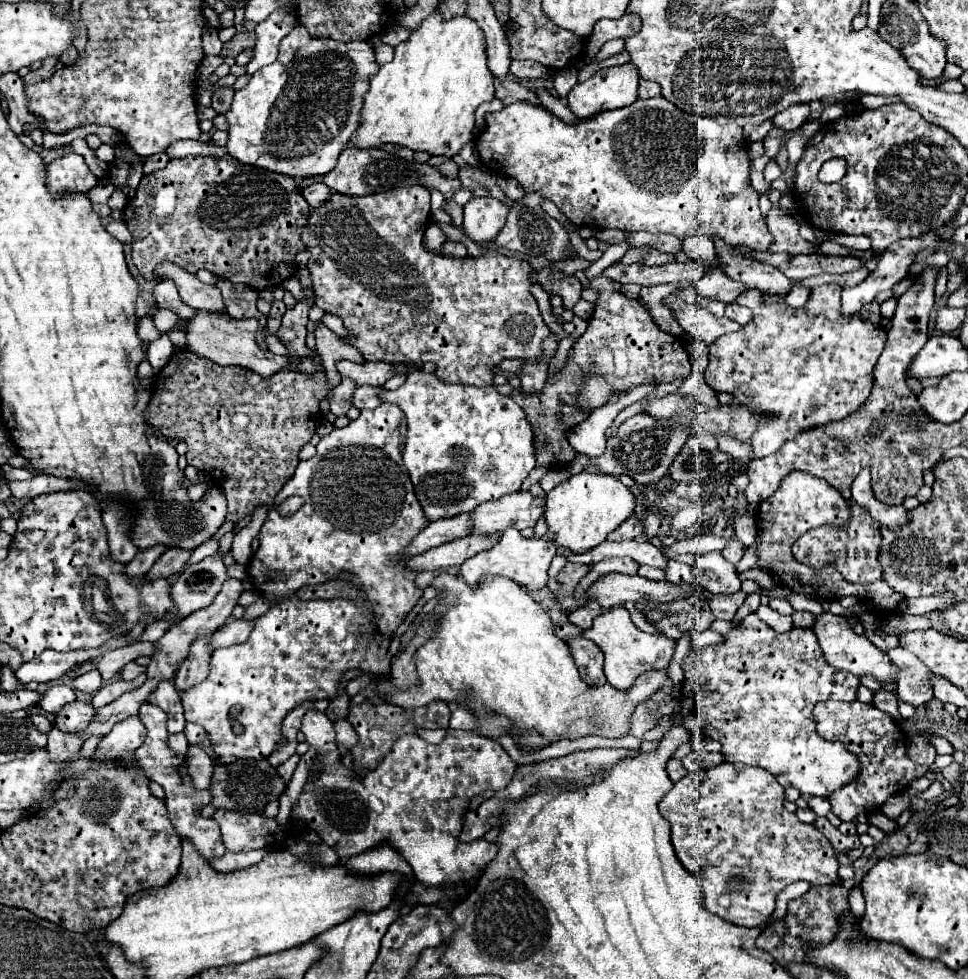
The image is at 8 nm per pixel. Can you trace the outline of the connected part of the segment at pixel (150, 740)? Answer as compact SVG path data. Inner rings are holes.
M143 703L143 723L147 727L147 739L137 751L129 753L127 759L137 759L141 763L141 769L145 771L145 775L165 789L169 819L175 825L177 833L181 837L189 837L193 841L193 845L197 847L197 851L201 855L205 855L207 859L221 857L225 853L225 847L223 847L223 841L221 841L219 825L215 821L207 821L207 819L195 815L195 805L211 803L211 791L209 789L207 791L195 791L193 785L191 785L191 777L187 773L185 757L175 755L167 747L167 737L169 737L169 733L167 733L167 715L163 715L163 711L159 711L159 707L151 705L151 703Z

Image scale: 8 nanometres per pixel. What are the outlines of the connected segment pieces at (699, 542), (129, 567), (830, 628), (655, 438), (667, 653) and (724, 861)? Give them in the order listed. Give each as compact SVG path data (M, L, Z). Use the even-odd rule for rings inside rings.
M697 535L691 539L683 539L683 541L675 541L671 547L663 547L661 553L665 555L665 559L675 559L677 555L683 553L709 553L709 551L721 551L725 549L725 539L715 537L715 535Z
M151 547L151 549L147 549L147 551L139 551L139 553L135 555L135 559L125 565L123 573L125 573L127 577L143 577L143 575L151 569L151 565L155 563L155 559L157 559L163 551L165 551L165 547Z
M821 613L819 617L815 617L815 623L811 629L815 631L817 641L829 665L851 671L853 675L859 675L859 677L869 673L869 675L875 675L879 681L897 681L897 667L891 663L891 659L883 651L879 651L865 635L857 635L847 617Z
M639 413L633 415L631 419L627 419L615 437L611 437L607 441L607 449L603 453L603 457L587 457L577 454L574 460L567 466L570 467L571 475L577 474L589 465L599 465L603 473L611 473L611 475L631 475L633 481L641 483L641 485L649 485L649 483L657 483L661 477L665 477L669 473L669 467L673 463L673 459L677 457L679 449L683 447L683 443L693 435L693 431L687 427L679 427L671 421L663 421L663 419L655 419L649 413Z
M615 607L611 611L599 615L595 619L593 627L583 631L583 637L595 641L603 649L607 683L619 691L627 691L635 683L635 679L647 671L667 669L667 665L675 653L675 643L671 639L667 639L665 635L649 635L649 633L639 631L633 625L625 607Z
M723 763L721 767L711 767L711 769L701 769L701 771L695 771L695 773L687 773L681 781L677 781L673 785L673 789L663 797L663 801L659 803L659 811L661 815L671 823L671 841L673 841L673 847L675 847L675 855L679 857L681 865L697 877L699 885L701 885L701 891L703 891L703 897L705 897L705 907L707 911L711 911L713 915L729 921L729 923L735 923L735 925L743 925L743 927L757 927L757 925L763 925L773 909L775 909L775 899L777 899L777 893L781 889L785 889L787 885L795 883L795 881L807 881L811 885L829 885L833 881L837 881L837 867L839 867L839 861L835 859L835 849L831 847L829 839L815 827L815 825L807 825L807 823L801 823L797 819L795 813L789 813L785 807L783 807L783 801L785 801L785 793L783 793L783 787L777 783L777 779L761 769L761 767L749 767L749 765L741 765L741 763Z

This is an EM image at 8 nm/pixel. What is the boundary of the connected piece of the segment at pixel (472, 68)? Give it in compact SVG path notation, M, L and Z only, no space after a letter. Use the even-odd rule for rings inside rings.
M435 11L407 43L395 47L393 61L369 79L359 129L351 135L349 145L373 149L391 143L451 159L473 139L475 109L493 97L493 75L487 67L481 27L469 17L443 21Z

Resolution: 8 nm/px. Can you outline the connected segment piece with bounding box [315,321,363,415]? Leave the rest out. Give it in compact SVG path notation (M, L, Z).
M319 321L317 327L315 327L315 337L317 337L317 351L319 351L319 355L321 355L322 364L330 383L328 394L320 403L320 411L325 415L330 411L330 392L341 381L339 373L336 370L336 360L349 359L349 361L363 361L363 355L361 355L355 347L343 343L343 341L341 341L333 331L329 331L321 321Z

